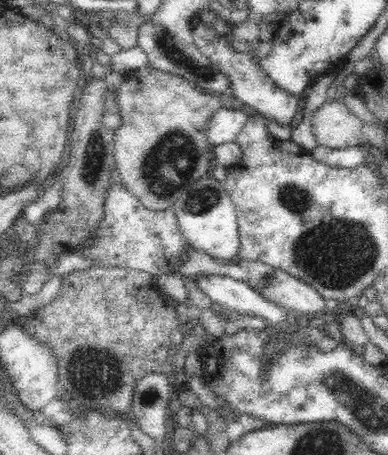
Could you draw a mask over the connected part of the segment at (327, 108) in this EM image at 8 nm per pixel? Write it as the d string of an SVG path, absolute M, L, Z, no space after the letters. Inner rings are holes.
M327 99L312 116L312 131L319 145L332 149L359 146L362 121L339 99Z

